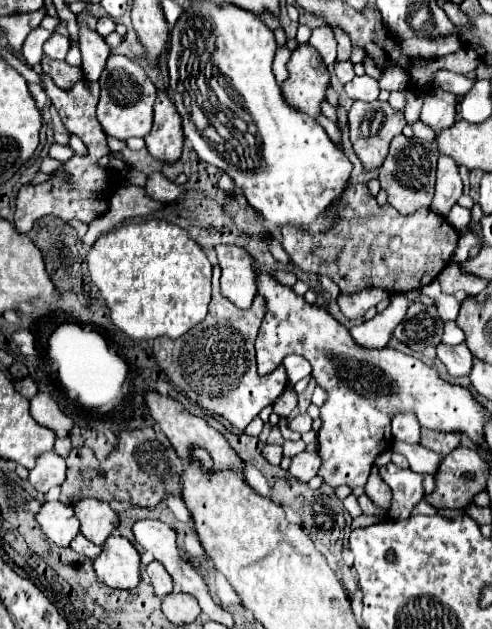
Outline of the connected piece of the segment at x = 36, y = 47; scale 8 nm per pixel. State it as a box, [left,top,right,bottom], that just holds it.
[22,28,50,68]

